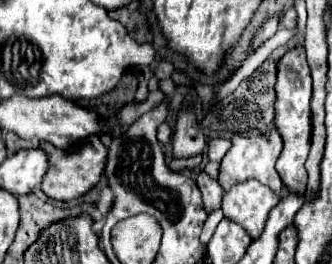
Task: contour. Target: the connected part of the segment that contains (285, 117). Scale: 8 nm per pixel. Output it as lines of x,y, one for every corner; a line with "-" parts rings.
294,47
286,51
278,61
278,81
276,81
276,129
282,135
284,149
282,155
278,157
276,171
280,173
284,185
290,191
304,193
306,191
306,157
310,151
310,95
312,95
312,81
310,81
310,67
306,61
306,53
302,47

